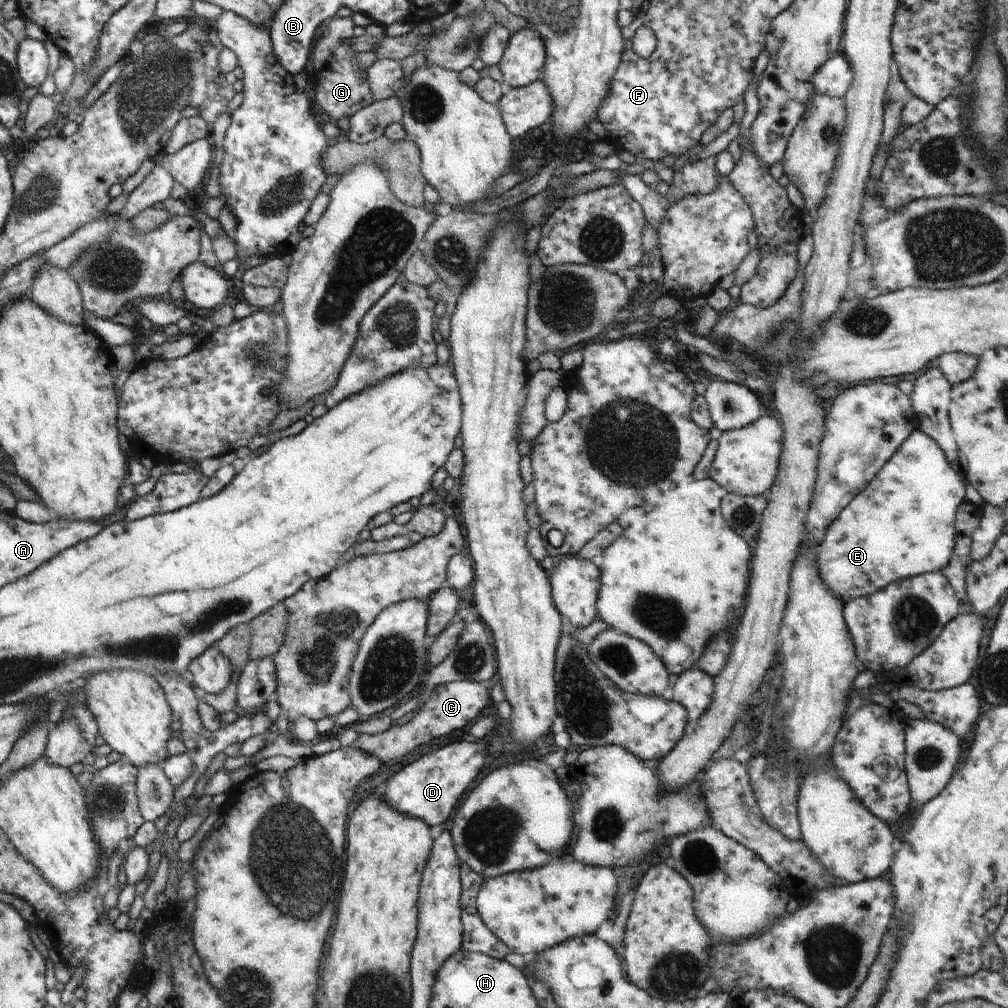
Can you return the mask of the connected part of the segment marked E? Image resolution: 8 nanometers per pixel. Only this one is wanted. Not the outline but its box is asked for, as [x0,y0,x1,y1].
[817,428,967,601]

